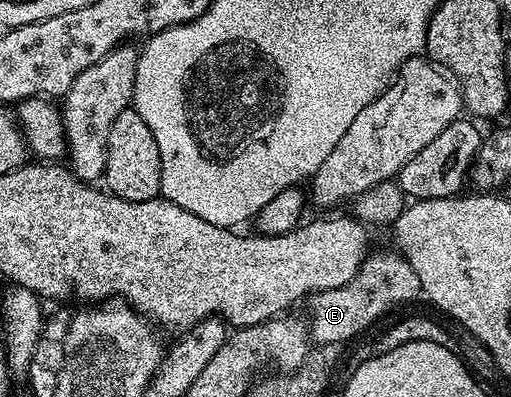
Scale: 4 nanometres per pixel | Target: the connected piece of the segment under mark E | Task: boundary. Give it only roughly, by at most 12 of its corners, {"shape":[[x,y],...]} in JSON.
{"shape":[[371,250],[348,285],[309,296],[313,342],[346,343],[423,298],[397,250]]}

